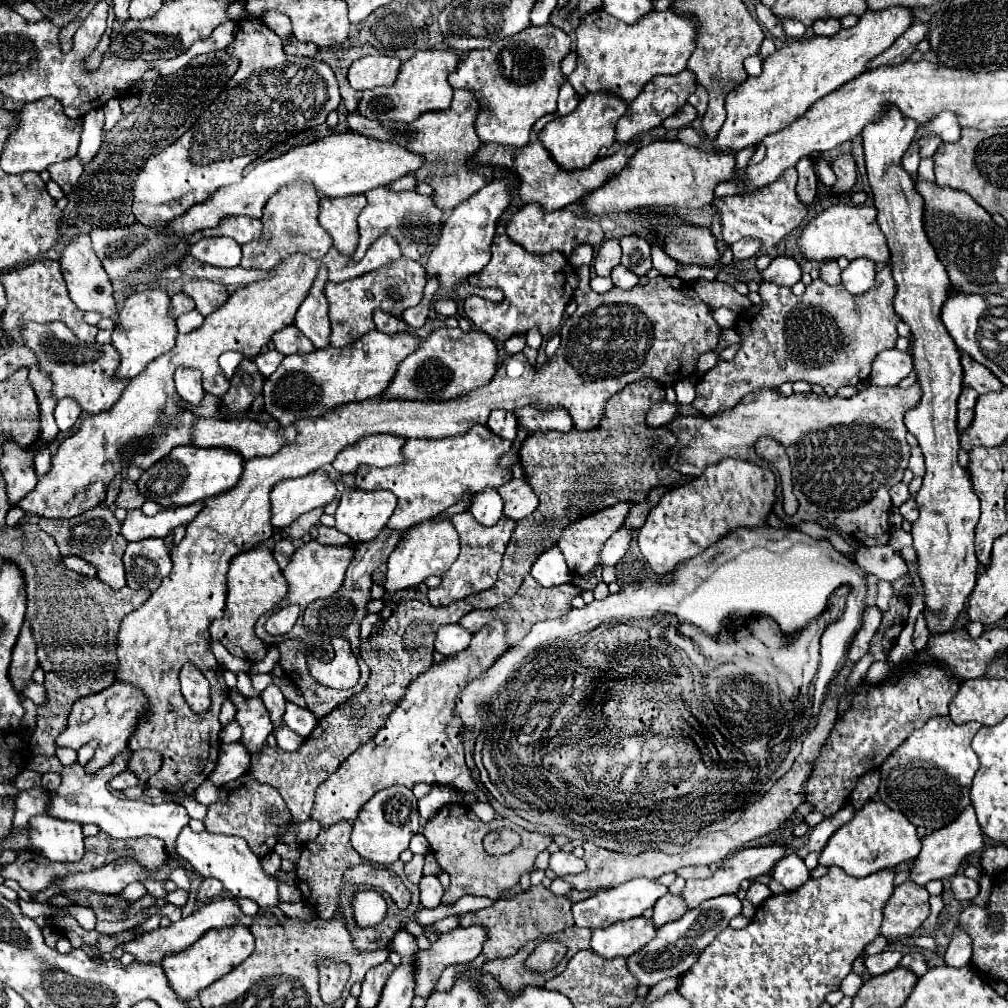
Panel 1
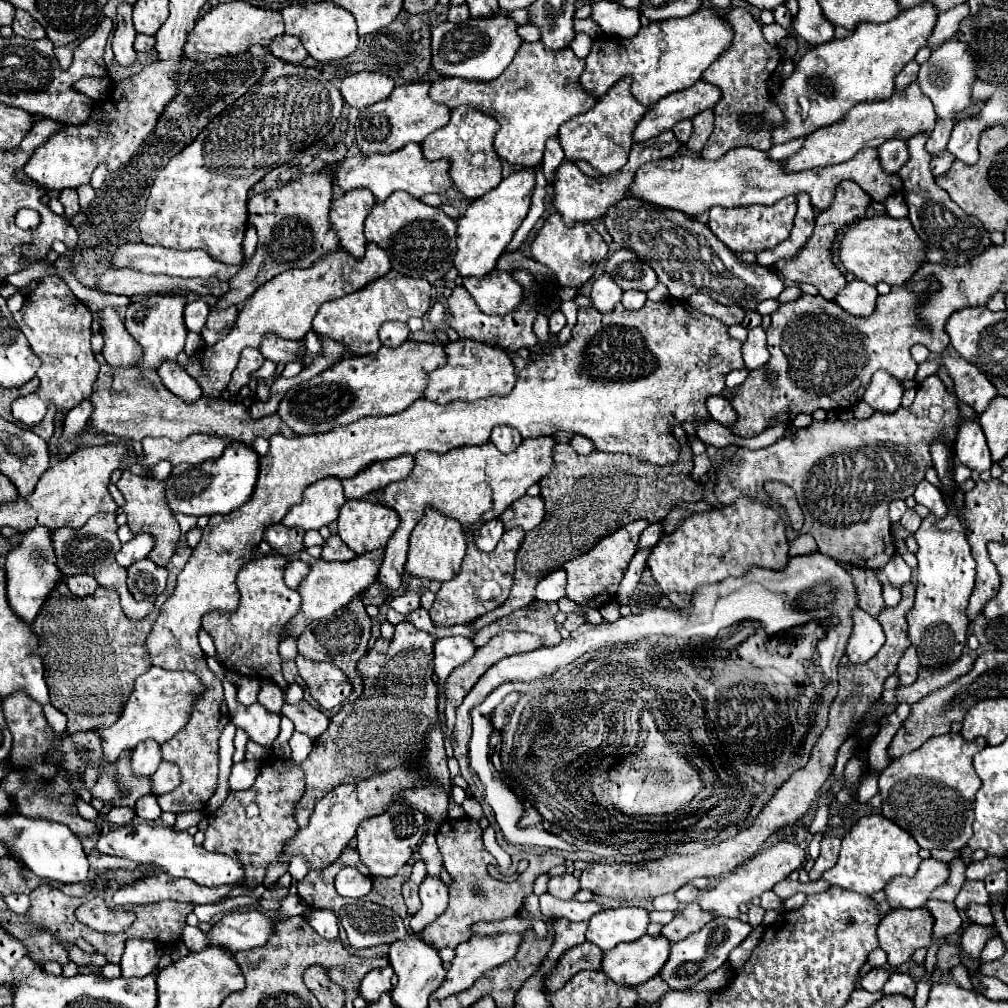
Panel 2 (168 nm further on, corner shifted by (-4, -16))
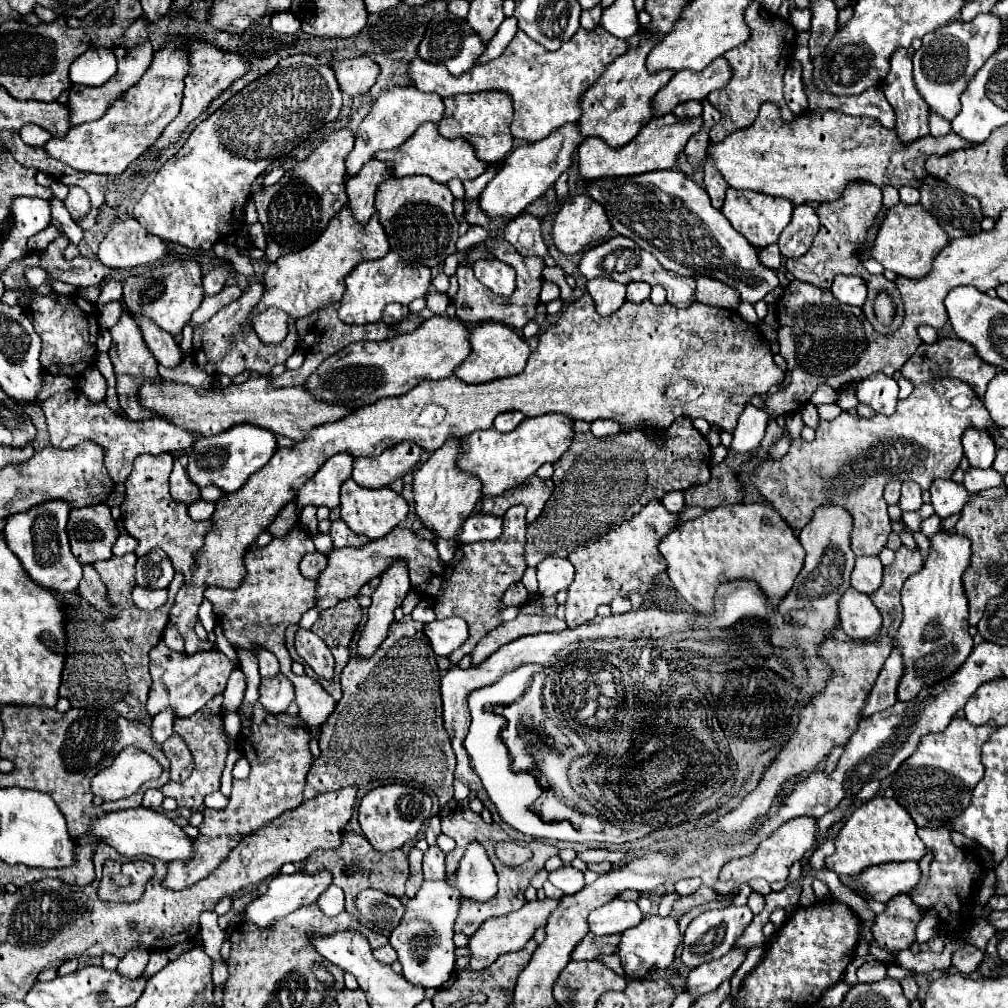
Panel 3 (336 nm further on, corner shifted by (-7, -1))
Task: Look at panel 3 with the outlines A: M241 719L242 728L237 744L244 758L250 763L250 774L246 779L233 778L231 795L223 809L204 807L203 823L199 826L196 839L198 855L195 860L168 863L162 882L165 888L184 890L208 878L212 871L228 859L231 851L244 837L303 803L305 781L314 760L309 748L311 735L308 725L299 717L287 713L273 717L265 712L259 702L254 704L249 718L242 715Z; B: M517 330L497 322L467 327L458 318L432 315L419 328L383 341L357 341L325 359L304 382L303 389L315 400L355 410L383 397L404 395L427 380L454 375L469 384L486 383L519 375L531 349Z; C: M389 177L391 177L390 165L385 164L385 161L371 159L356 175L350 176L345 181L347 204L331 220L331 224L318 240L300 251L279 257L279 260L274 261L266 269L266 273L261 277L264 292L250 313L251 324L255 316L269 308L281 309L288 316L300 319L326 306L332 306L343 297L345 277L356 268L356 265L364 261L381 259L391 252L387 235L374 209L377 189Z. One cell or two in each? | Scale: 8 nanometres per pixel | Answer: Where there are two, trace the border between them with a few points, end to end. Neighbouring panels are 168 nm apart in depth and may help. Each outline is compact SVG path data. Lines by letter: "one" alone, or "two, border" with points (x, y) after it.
A: one
B: two, border (470, 327), (468, 334), (469, 352), (452, 371), (453, 374)
C: two, border (345, 205), (348, 207), (354, 220), (363, 225), (366, 224), (374, 212)

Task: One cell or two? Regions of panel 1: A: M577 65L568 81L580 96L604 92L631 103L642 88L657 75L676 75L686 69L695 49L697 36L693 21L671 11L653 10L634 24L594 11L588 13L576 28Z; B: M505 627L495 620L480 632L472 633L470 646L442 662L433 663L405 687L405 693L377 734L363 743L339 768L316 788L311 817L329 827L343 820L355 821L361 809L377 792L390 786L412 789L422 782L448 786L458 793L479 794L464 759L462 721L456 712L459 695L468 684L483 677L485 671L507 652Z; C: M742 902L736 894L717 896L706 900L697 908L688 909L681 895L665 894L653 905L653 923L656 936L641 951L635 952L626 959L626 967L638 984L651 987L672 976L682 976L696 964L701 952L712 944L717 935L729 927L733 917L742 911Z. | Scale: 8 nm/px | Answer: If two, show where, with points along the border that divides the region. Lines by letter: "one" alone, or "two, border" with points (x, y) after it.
A: one
B: one
C: two, border (688, 911), (679, 918), (656, 928)

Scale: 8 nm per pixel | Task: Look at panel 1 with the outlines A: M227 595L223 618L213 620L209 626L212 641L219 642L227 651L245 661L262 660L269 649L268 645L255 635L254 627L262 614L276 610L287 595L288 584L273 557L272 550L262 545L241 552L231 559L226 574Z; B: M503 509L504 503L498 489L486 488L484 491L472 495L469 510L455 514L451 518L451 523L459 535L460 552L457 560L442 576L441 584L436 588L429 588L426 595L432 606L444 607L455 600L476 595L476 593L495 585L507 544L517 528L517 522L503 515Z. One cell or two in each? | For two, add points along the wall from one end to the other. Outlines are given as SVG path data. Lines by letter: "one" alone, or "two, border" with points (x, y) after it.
A: one
B: two, border (469, 510), (474, 519), (488, 526), (493, 525), (503, 515)

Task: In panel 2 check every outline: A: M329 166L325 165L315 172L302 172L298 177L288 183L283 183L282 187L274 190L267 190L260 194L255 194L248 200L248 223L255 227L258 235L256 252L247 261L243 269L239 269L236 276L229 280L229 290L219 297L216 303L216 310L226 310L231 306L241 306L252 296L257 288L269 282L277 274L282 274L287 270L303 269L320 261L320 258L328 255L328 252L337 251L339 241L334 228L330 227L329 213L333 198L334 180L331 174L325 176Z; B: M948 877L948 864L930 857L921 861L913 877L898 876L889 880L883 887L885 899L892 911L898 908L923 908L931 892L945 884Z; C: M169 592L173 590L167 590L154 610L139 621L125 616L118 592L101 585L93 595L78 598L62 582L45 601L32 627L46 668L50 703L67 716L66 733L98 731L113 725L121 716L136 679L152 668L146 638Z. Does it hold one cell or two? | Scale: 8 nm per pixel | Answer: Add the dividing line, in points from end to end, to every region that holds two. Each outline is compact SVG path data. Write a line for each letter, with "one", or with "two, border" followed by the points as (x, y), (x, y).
A: one
B: one
C: one

